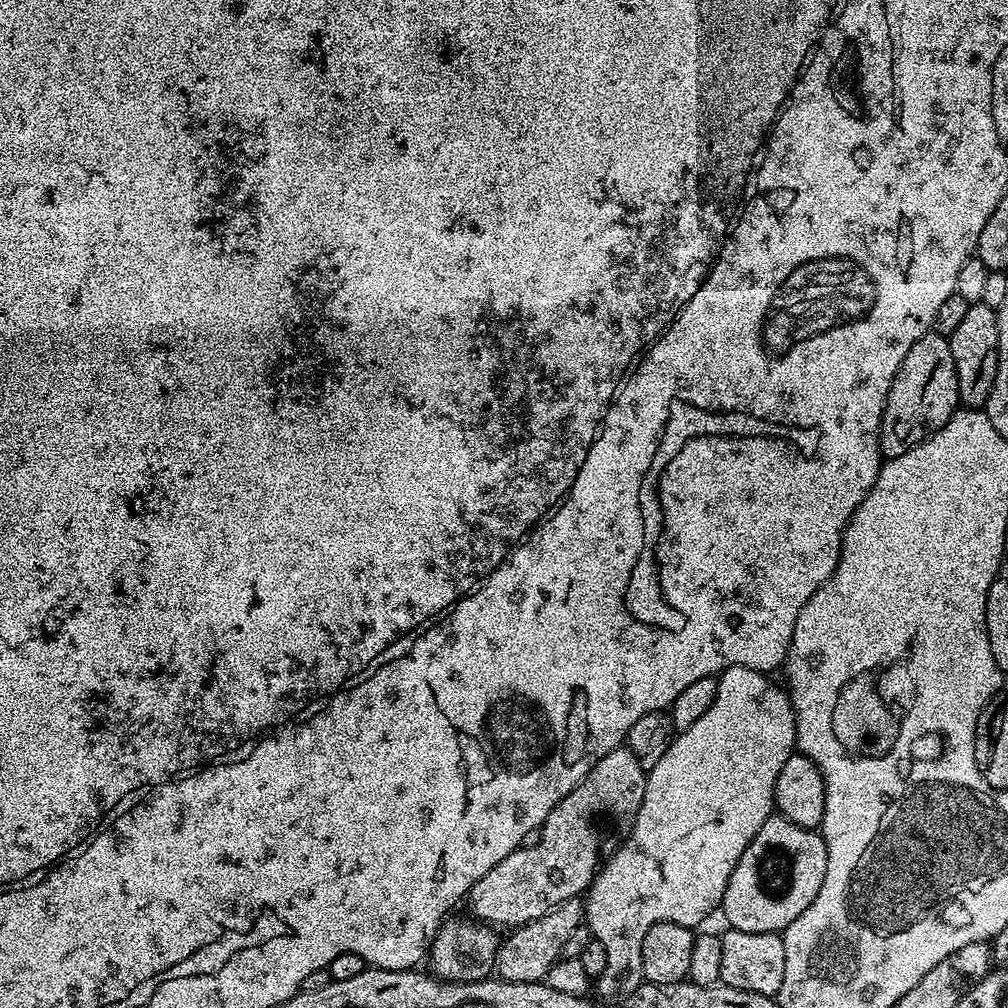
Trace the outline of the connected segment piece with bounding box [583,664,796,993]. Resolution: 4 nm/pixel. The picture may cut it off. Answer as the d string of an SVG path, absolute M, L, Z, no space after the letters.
M737 664L720 673L716 685L718 686L718 694L714 698L710 710L706 710L706 714L702 714L702 718L698 718L698 722L694 722L694 726L690 726L684 732L676 732L666 754L662 754L662 758L653 768L647 769L646 794L638 814L631 819L632 831L624 839L624 843L616 849L616 852L604 861L603 868L596 873L596 879L592 881L583 897L583 923L591 930L593 937L598 942L602 942L602 946L606 946L607 975L613 976L616 980L620 980L624 976L623 991L625 993L638 990L638 986L645 983L642 974L642 938L646 938L646 930L650 930L650 926L654 926L658 922L678 922L678 926L686 926L696 930L701 927L699 924L715 908L717 911L723 905L726 886L730 882L730 874L734 874L734 866L738 866L738 858L742 858L742 854L746 850L746 846L750 846L754 834L758 834L758 830L762 830L762 822L766 822L769 816L773 815L774 782L778 782L778 770L782 770L786 758L793 756L796 748L796 712L792 708L791 695L781 685L780 689L765 673Z

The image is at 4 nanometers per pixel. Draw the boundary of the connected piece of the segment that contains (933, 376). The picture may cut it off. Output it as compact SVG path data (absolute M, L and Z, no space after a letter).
M930 331L902 358L902 366L888 391L886 406L880 427L881 457L891 458L906 454L929 436L933 436L958 410L958 374L954 366L954 354L950 354L947 336Z

